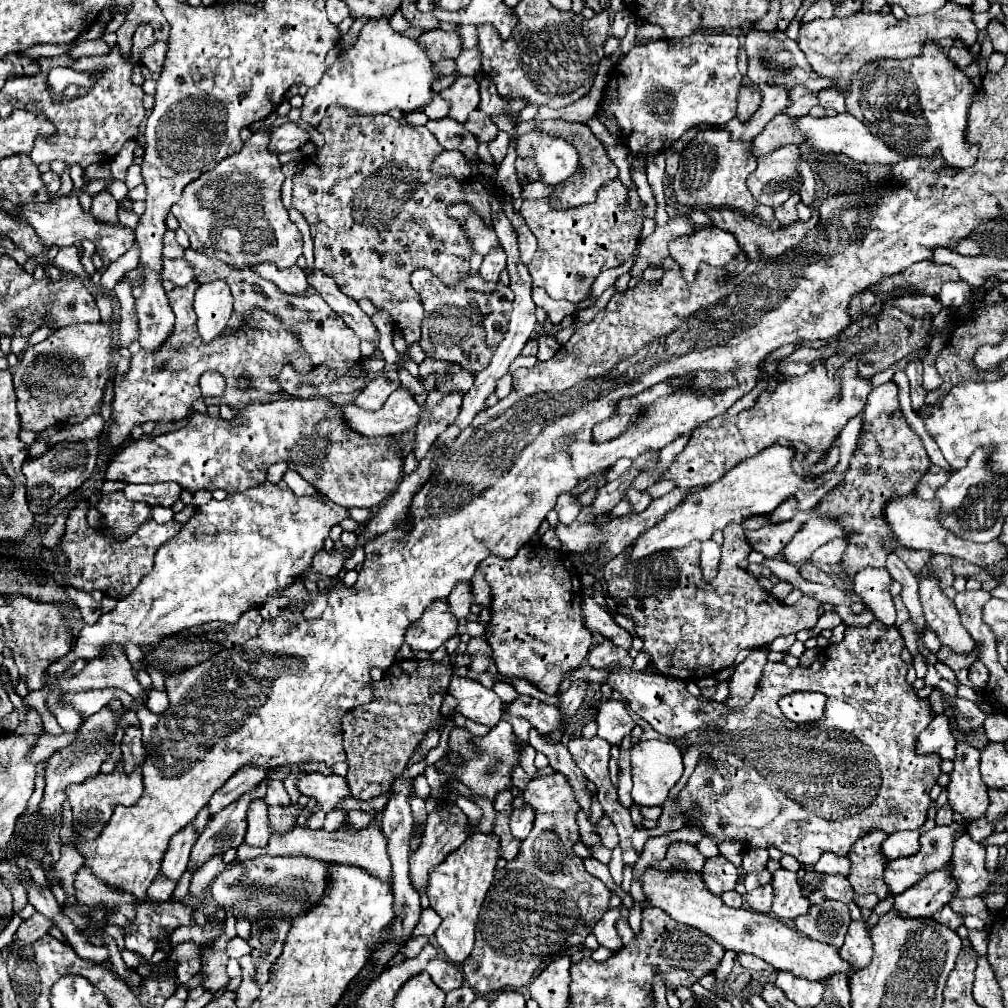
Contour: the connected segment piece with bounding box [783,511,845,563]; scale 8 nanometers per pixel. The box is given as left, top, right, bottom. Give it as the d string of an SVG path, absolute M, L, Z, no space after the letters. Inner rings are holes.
M813 511L811 519L785 545L783 557L789 563L805 563L811 559L815 549L837 537L845 539L845 529L841 529L833 517L821 517L817 511Z

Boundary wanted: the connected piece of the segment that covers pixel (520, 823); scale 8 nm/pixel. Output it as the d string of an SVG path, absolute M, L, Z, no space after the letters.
M529 805L525 809L521 809L521 811L513 809L511 811L511 821L509 821L513 837L515 839L525 839L529 835L529 831L533 829L533 819L535 819L535 813L533 813L533 809Z

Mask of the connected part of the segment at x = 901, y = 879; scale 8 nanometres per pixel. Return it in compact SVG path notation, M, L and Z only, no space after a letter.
M955 821L947 827L935 827L921 835L921 849L913 857L889 861L885 867L885 885L889 887L889 893L903 893L905 889L921 881L925 873L941 869L941 865L945 865L951 857L953 837L959 829L965 829L965 825L959 825Z

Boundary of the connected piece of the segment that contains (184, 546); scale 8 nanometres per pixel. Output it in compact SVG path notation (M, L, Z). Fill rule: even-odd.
M265 481L263 485L257 485L243 493L227 495L223 501L211 499L207 505L197 507L195 515L181 527L181 531L173 539L161 545L155 555L151 573L141 579L137 589L121 599L113 611L101 615L95 625L85 625L81 629L71 653L49 665L49 677L63 673L75 659L91 661L101 653L101 647L109 643L125 645L127 641L133 641L139 647L147 647L155 645L165 635L173 635L177 631L213 619L235 623L247 609L261 607L267 601L269 593L283 591L297 577L301 577L309 569L313 555L323 549L331 527L339 525L345 517L349 517L345 507L335 505L325 495L321 501L315 497L297 497L285 481L279 481L275 485Z

